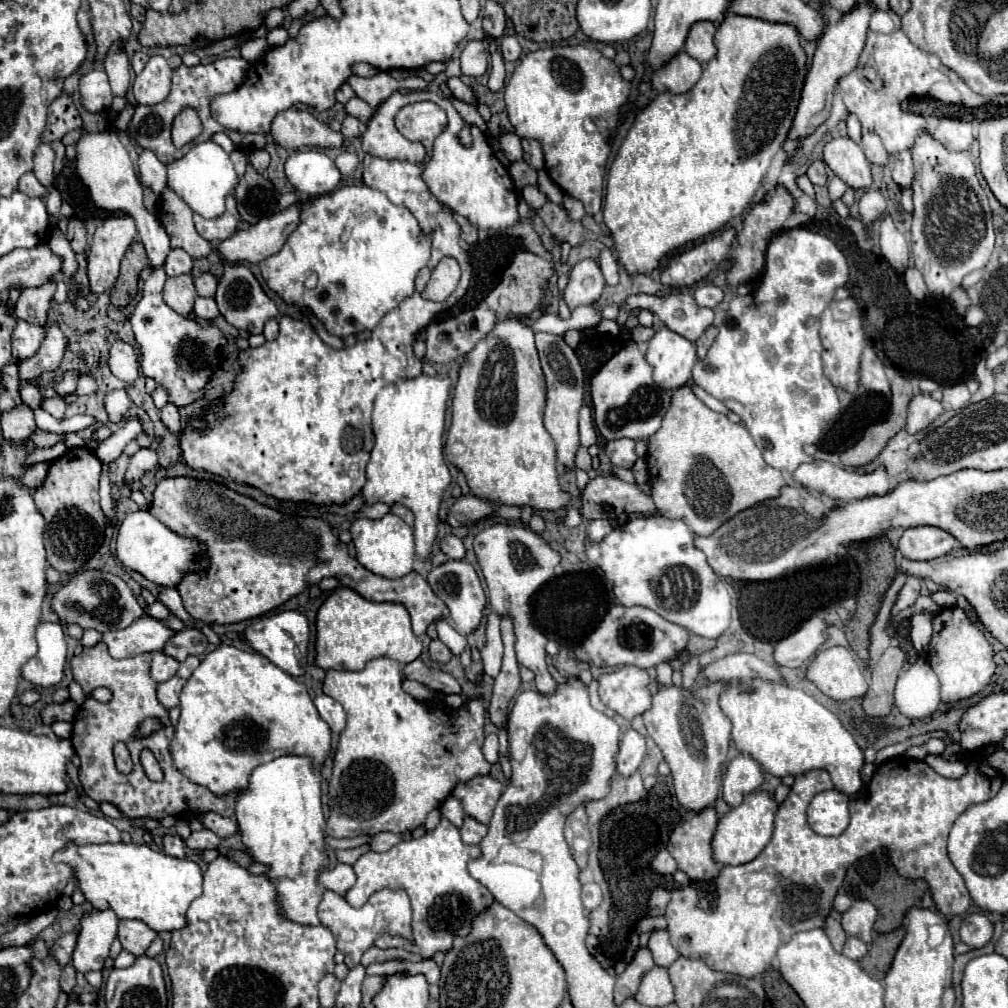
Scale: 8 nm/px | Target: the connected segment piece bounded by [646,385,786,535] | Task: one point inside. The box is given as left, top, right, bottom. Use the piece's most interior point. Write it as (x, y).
(703, 468)

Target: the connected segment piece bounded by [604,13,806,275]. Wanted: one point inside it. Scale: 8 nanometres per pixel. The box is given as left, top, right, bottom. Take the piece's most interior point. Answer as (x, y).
(691, 162)

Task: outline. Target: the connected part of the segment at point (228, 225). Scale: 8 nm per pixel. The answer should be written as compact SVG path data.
M232 195L226 197L226 211L220 217L204 219L198 213L194 213L194 225L196 225L196 231L208 241L224 241L230 235L234 235L238 225L238 211L236 211L234 197Z

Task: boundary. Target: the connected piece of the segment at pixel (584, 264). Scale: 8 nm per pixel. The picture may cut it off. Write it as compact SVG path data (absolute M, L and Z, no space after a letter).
M584 259L570 273L570 281L564 289L564 301L570 309L598 301L604 287L606 287L606 279L598 261Z

